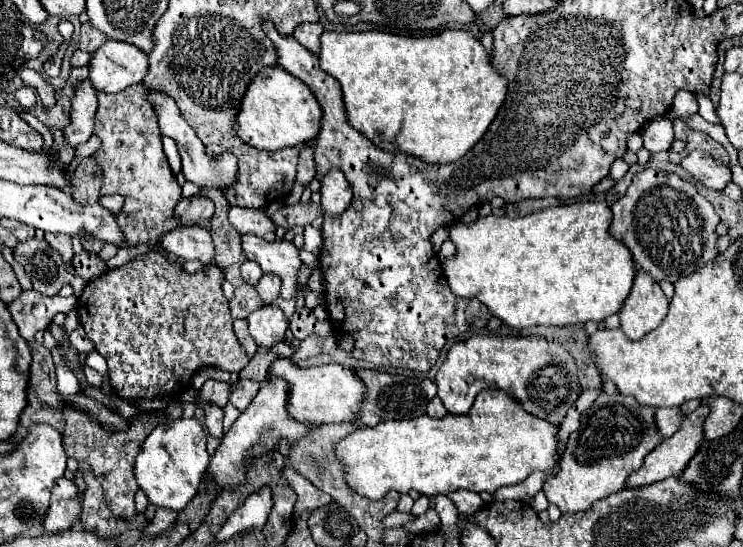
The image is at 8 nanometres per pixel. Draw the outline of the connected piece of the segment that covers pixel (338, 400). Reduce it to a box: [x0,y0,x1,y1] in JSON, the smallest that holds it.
[269,360,365,424]

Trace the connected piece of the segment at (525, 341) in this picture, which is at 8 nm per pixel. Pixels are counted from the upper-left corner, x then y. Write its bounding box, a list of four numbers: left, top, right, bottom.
[437,336,579,424]

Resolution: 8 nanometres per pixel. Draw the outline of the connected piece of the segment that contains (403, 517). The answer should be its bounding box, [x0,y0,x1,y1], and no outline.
[383,512,413,528]

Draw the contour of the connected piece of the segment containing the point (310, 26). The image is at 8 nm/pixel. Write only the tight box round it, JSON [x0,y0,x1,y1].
[293,22,323,54]

